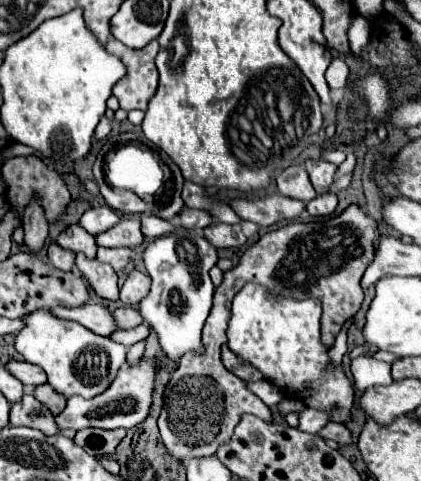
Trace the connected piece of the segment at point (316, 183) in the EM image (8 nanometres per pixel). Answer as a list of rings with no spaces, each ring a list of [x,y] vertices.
[[[307,161],[307,173],[311,177],[311,183],[317,191],[325,191],[331,183],[333,183],[333,177],[335,177],[335,171],[337,171],[337,165],[329,163],[329,161]]]

